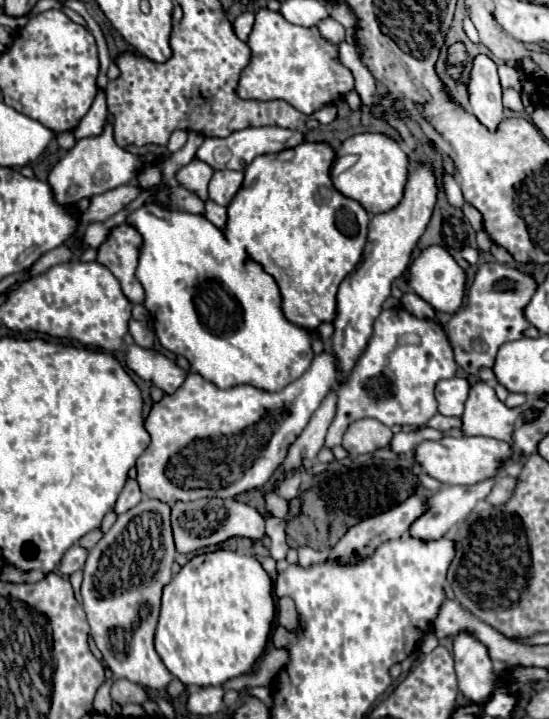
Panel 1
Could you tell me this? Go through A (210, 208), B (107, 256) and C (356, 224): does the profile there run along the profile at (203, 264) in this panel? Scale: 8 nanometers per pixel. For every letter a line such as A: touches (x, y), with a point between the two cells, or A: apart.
A: touches (207, 218)
B: touches (137, 259)
C: touches (279, 294)

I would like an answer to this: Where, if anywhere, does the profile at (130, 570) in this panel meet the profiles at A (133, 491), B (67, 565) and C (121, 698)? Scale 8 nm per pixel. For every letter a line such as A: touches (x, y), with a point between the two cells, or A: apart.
A: touches (130, 508)
B: touches (86, 560)
C: touches (131, 682)

